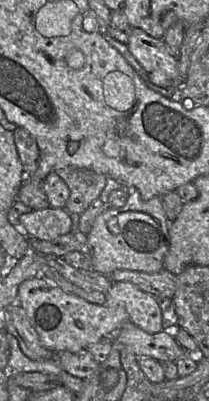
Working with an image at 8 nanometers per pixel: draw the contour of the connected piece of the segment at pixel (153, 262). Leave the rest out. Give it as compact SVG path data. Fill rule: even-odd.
M125 188L129 198L124 206L108 206L96 218L92 230L87 234L87 243L81 253L90 257L92 270L110 276L116 270L132 270L155 273L164 269L164 258L169 250L169 220L166 216L162 198L155 196L145 201L135 188ZM117 218L120 232L113 235L108 228L109 221Z

